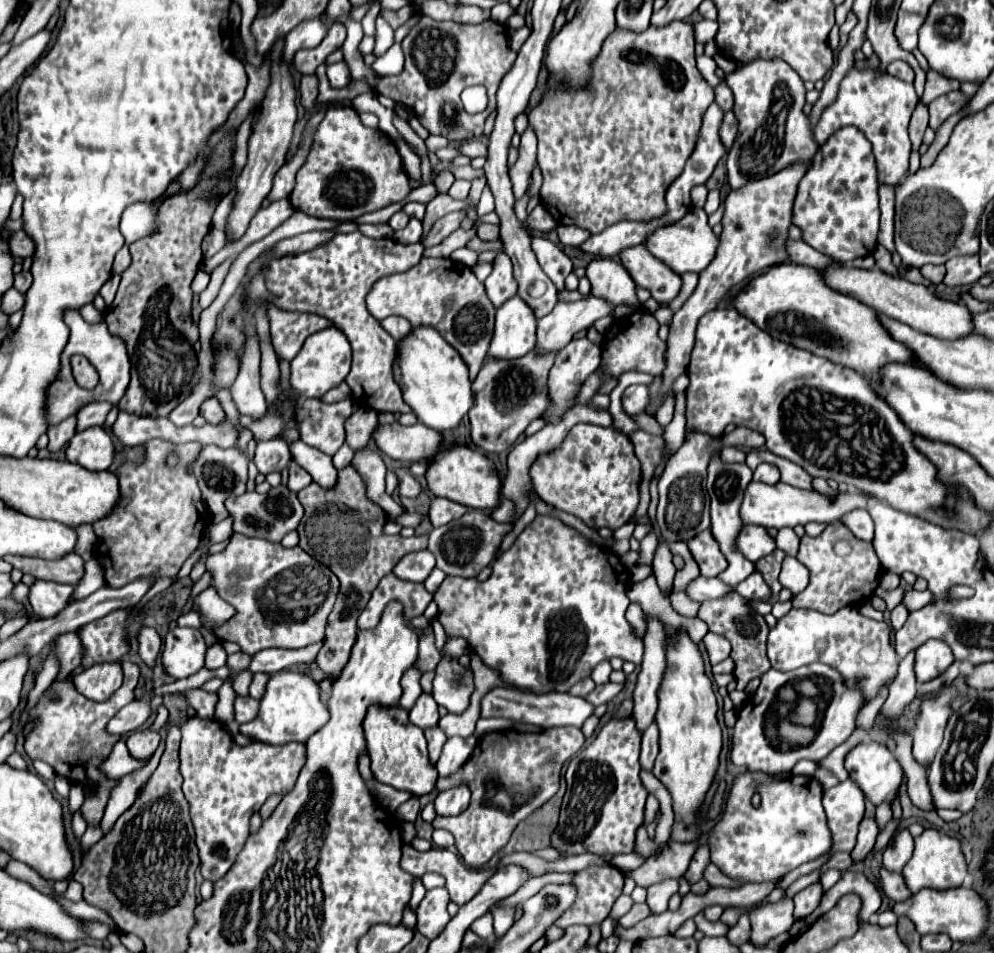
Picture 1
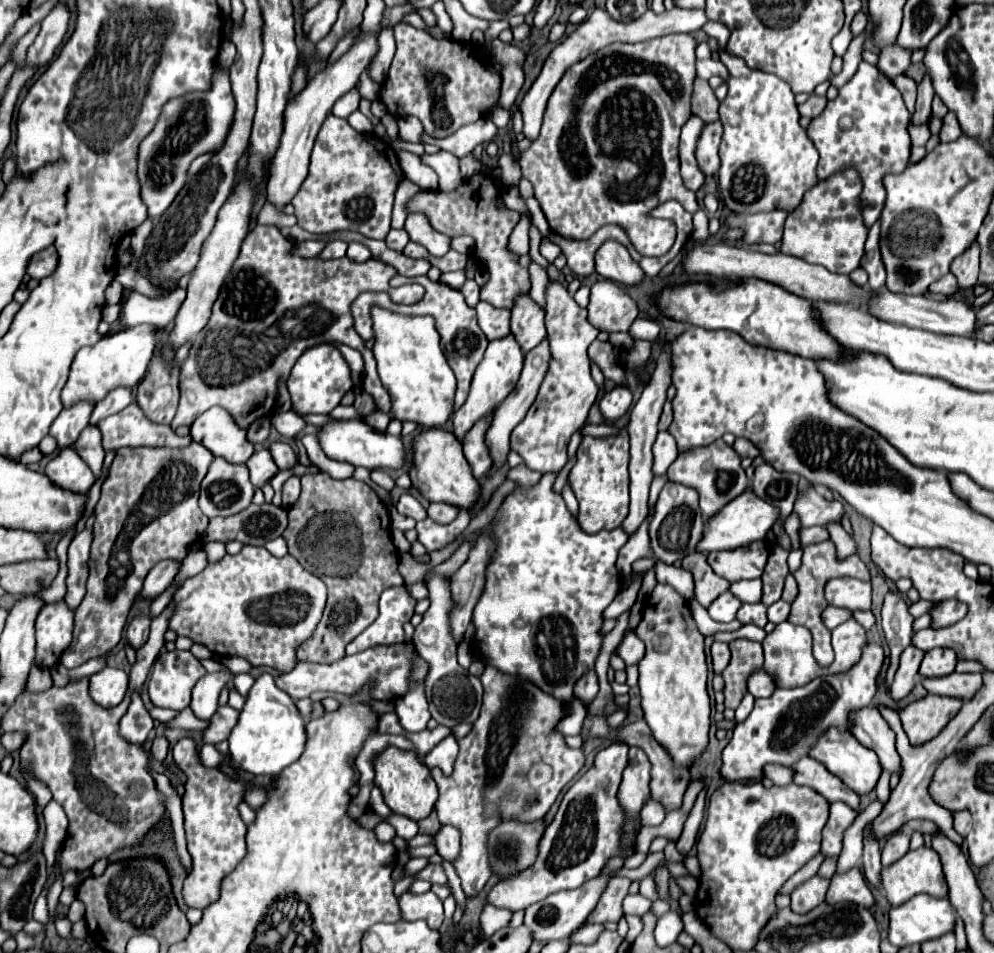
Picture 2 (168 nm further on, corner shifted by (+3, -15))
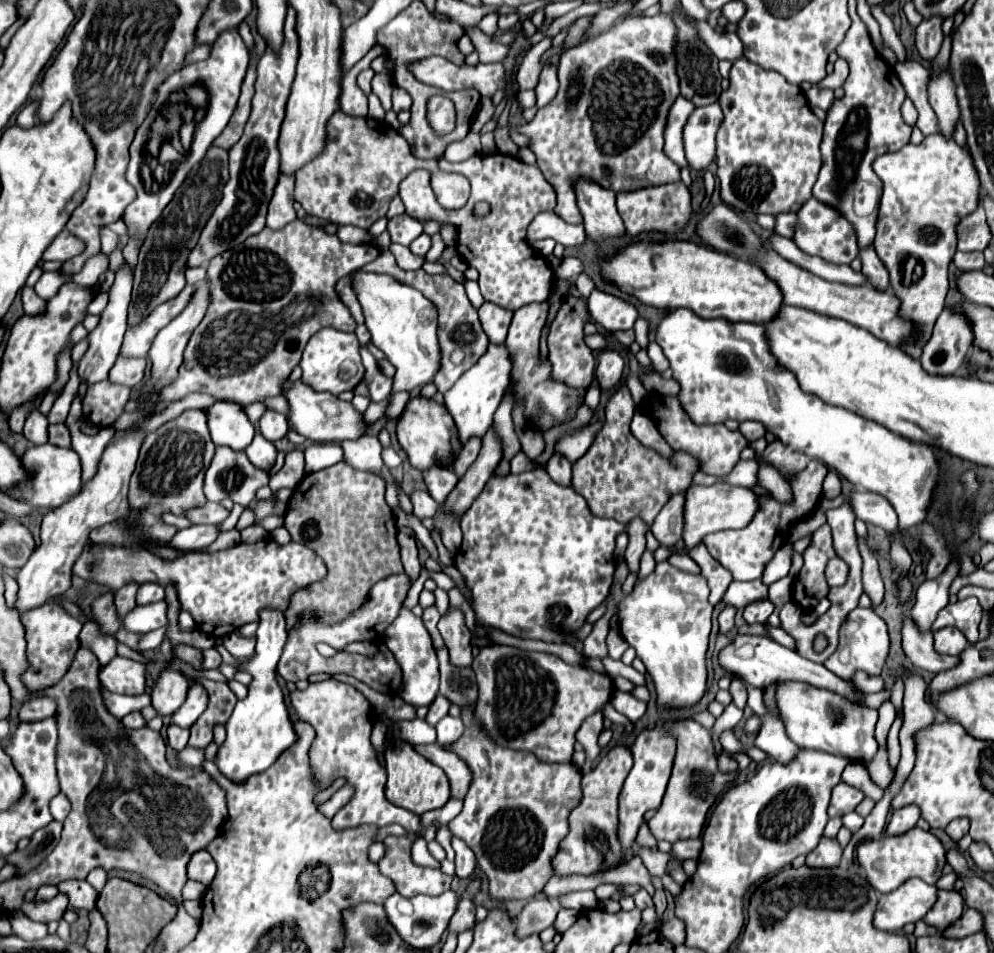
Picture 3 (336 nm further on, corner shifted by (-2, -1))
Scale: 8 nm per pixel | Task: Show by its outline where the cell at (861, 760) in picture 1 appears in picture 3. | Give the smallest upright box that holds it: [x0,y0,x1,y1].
[775,682,877,760]

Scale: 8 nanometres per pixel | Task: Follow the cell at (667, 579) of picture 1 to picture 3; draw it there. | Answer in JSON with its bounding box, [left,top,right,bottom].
[619,560,713,708]

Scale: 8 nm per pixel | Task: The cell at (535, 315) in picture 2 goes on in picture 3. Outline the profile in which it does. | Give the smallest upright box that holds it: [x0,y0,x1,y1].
[505,302,587,426]

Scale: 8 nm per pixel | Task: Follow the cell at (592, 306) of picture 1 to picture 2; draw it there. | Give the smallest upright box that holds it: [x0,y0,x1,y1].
[486,338,552,468]

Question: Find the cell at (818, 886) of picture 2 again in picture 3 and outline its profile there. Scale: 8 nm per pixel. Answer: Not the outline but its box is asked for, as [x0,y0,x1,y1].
[807,836,843,868]

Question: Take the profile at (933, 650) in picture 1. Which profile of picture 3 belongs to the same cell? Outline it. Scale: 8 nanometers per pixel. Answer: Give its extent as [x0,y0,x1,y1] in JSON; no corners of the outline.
[935,628,967,656]

